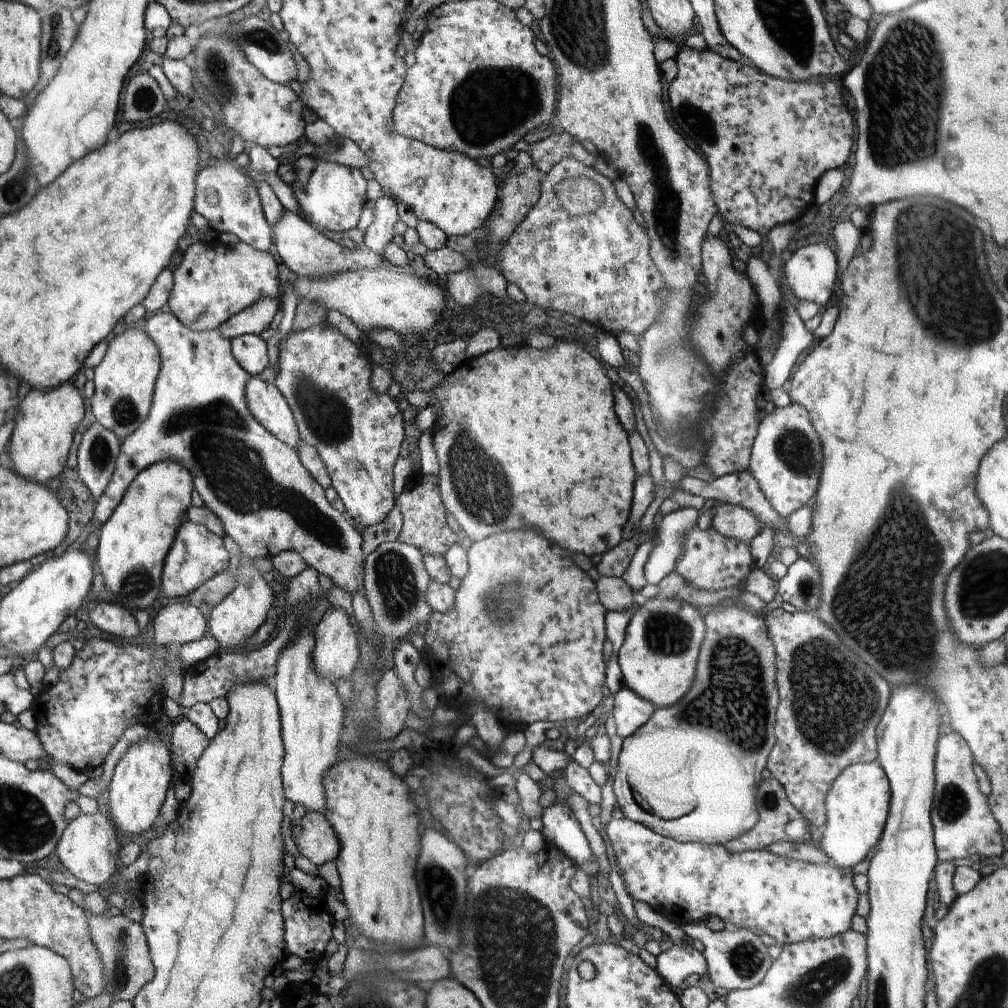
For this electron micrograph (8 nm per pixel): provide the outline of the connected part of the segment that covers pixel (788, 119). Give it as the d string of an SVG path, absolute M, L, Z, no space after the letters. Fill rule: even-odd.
M684 46L680 48L674 60L677 65L678 75L670 84L669 90L672 114L674 114L674 120L678 122L678 126L682 128L682 135L684 134L686 138L690 138L704 156L703 159L709 167L709 190L717 213L720 214L725 225L730 227L739 225L754 230L764 237L772 231L772 228L796 221L805 211L812 209L815 205L814 188L818 179L830 168L842 166L850 156L850 149L854 144L852 114L850 114L842 99L840 86L836 81L833 78L828 78L826 82L816 82L812 79L807 82L776 79L758 71L745 60L741 62L728 60L728 58L723 58L719 53L713 52L708 47L705 50L692 50L692 48Z

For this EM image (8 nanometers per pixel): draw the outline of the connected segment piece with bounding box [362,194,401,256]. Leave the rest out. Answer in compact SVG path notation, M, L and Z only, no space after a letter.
M385 194L375 202L375 222L366 230L362 244L374 255L384 255L401 225L396 202Z

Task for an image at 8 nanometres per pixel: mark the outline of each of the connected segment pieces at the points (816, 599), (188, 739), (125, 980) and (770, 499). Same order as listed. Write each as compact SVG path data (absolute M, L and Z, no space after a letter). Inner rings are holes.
M811 557L798 558L784 578L776 582L777 593L798 611L814 613L820 603L821 577Z
M180 717L173 722L174 731L169 737L175 780L191 784L200 756L210 745L208 739L196 724Z
M72 889L67 895L84 912L89 925L89 936L99 955L104 970L104 994L110 996L111 1006L114 1002L133 1001L139 992L154 978L155 967L150 959L146 934L143 926L128 920L124 915L95 915L87 907L87 895Z
M799 403L777 408L759 422L748 471L765 500L782 517L788 517L806 504L812 504L822 468L821 443L810 423L806 408Z

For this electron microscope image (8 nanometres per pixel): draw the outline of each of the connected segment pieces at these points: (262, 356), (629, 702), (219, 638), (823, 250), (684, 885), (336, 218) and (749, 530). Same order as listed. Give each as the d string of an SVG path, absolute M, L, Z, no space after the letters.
M244 334L231 340L232 355L250 376L256 376L269 366L267 338Z
M624 685L613 700L614 706L610 715L616 721L616 734L623 740L644 727L657 710L654 704L637 696Z
M242 555L241 560L241 578L237 581L237 588L224 598L217 606L214 606L210 620L208 620L208 634L211 635L221 650L228 648L241 647L241 651L245 648L246 642L260 628L264 628L268 624L267 616L269 610L274 604L274 592L255 569L249 566L251 560Z
M825 243L810 244L784 262L784 280L797 300L826 305L838 276L837 256Z
M627 817L622 820L612 818L606 826L606 839L622 869L628 895L632 899L646 902L677 925L686 921L706 922L716 916L732 928L758 928L774 938L779 946L834 938L852 926L859 899L858 890L854 888L854 876L860 869L840 868L830 861L814 864L782 859L769 854L767 850L728 853L722 845L697 841L682 843L661 836Z
M318 162L306 182L291 180L301 213L304 219L320 233L331 232L333 235L352 231L358 227L363 209L369 202L367 180L358 168L344 167L335 163Z
M720 502L714 510L711 527L719 534L726 537L736 538L750 545L753 539L761 534L759 518L750 510L742 506Z

